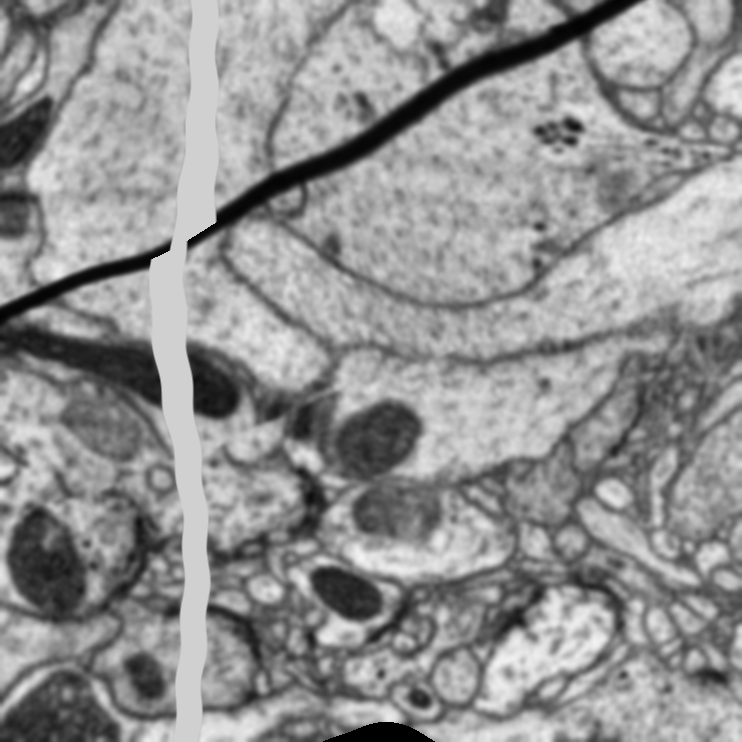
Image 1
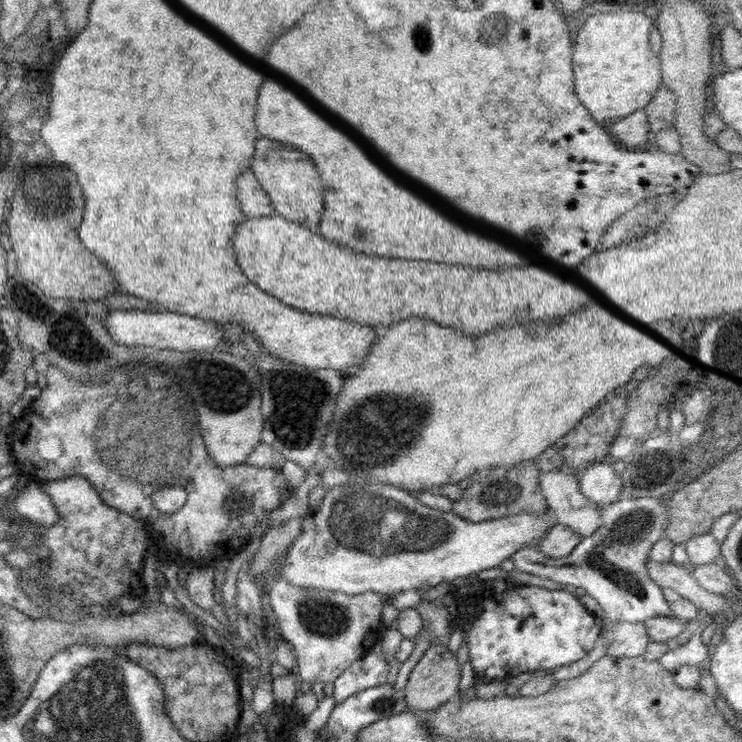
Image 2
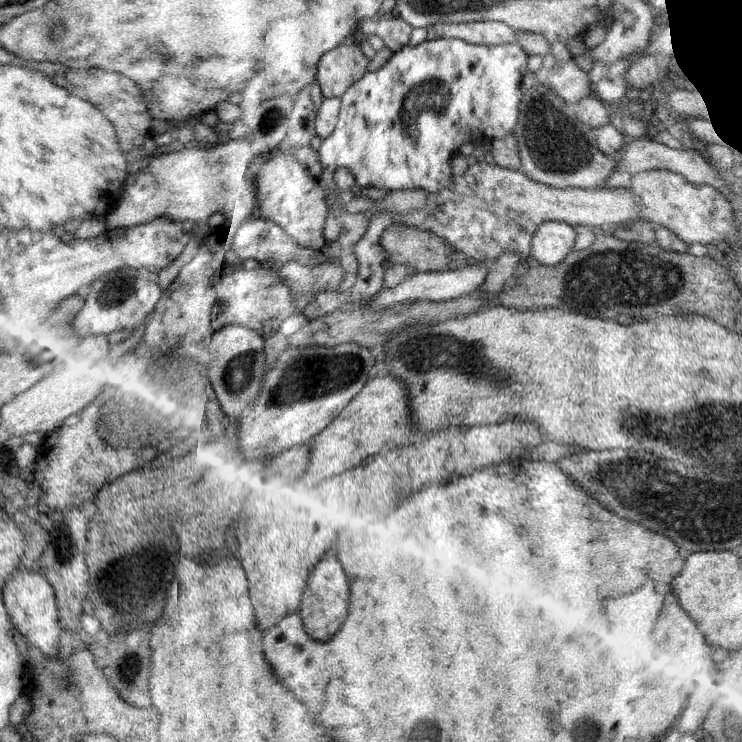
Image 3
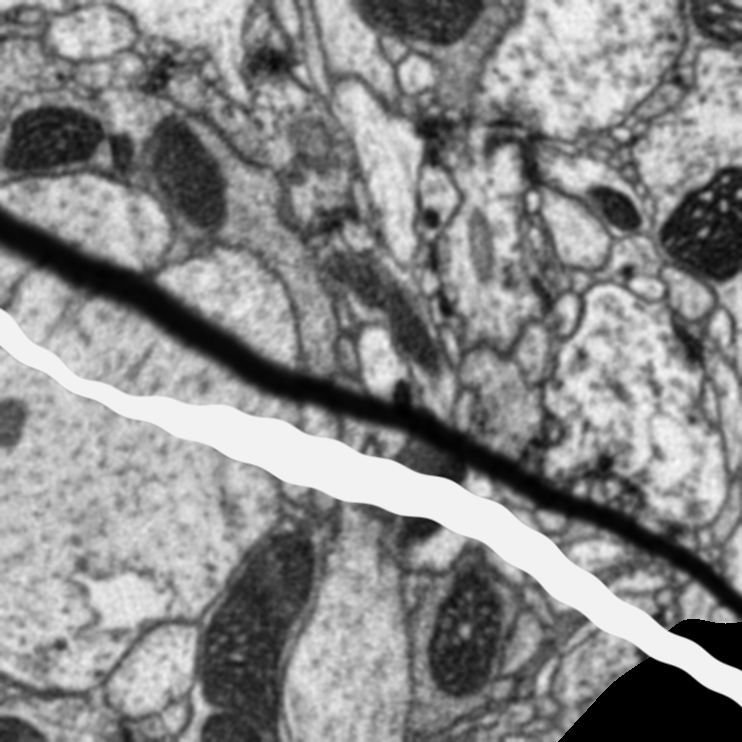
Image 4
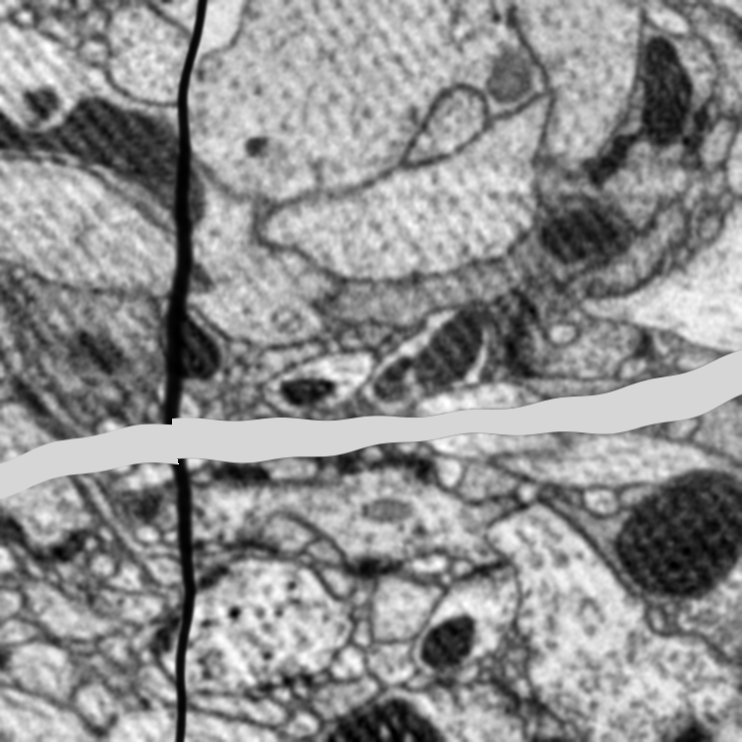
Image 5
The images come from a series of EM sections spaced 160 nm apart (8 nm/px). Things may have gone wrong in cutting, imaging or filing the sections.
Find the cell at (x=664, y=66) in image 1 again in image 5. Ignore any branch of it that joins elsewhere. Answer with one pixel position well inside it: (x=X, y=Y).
(x=148, y=58)

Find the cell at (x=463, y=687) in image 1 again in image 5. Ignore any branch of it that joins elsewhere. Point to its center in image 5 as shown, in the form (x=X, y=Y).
(x=333, y=699)

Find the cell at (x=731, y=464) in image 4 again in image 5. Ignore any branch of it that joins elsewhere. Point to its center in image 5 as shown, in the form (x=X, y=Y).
(x=266, y=712)

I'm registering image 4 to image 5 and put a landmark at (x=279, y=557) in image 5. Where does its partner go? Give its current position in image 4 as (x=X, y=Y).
(x=558, y=402)

